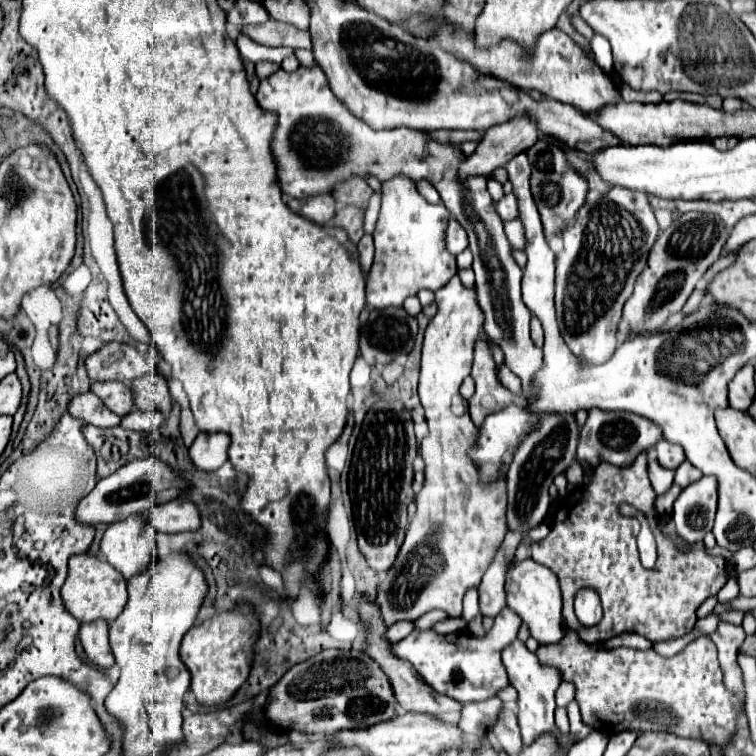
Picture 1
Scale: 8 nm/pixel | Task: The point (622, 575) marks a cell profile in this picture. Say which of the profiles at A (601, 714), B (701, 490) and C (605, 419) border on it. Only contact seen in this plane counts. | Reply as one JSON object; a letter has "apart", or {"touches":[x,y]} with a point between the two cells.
{"A":{"touches":[578,634]},"B":{"touches":[693,542]},"C":{"touches":[619,465]}}

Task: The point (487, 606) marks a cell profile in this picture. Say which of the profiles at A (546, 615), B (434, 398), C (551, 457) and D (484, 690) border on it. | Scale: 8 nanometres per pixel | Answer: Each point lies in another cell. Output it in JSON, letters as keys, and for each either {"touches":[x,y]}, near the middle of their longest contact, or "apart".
{"A":{"touches":[504,582]},"B":{"touches":[493,558]},"C":{"touches":[517,532]},"D":{"touches":[499,612]}}

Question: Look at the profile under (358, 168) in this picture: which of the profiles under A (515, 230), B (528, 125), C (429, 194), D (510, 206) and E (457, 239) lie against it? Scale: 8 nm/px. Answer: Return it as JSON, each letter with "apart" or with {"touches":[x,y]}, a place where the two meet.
{"A":{"touches":[507,237]},"B":{"touches":[470,176]},"C":{"touches":[432,185]},"D":{"touches":[497,213]},"E":{"touches":[463,228]}}

